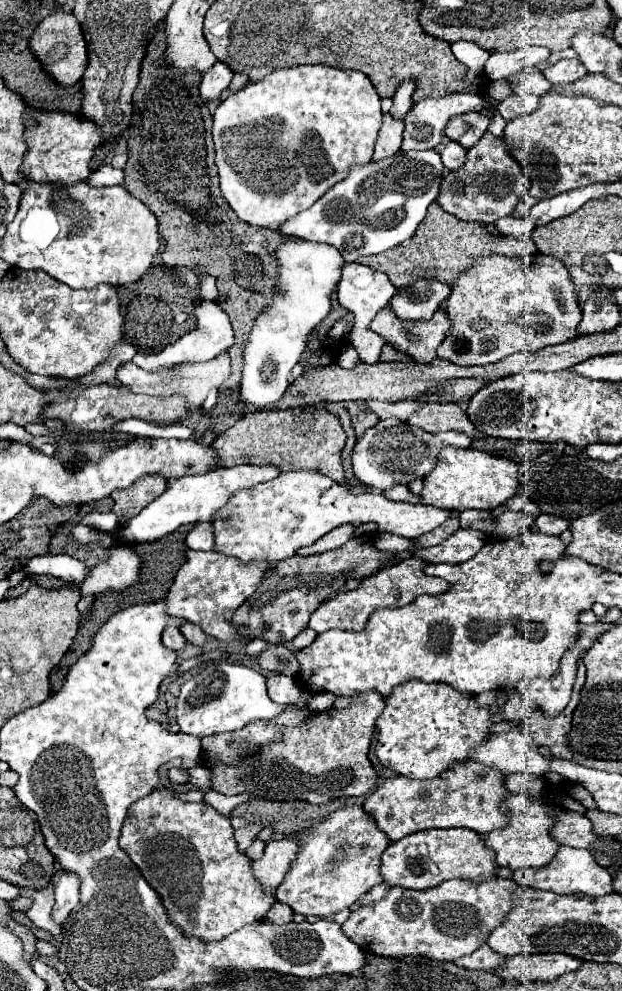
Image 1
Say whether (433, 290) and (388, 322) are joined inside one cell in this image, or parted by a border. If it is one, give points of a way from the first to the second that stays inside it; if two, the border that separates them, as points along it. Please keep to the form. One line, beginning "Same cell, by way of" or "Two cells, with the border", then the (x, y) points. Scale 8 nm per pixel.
Two cells, with the border (389, 304), (391, 304), (394, 313), (398, 317), (404, 318), (408, 321), (430, 320), (431, 316), (434, 315), (434, 313), (439, 309), (439, 307)

